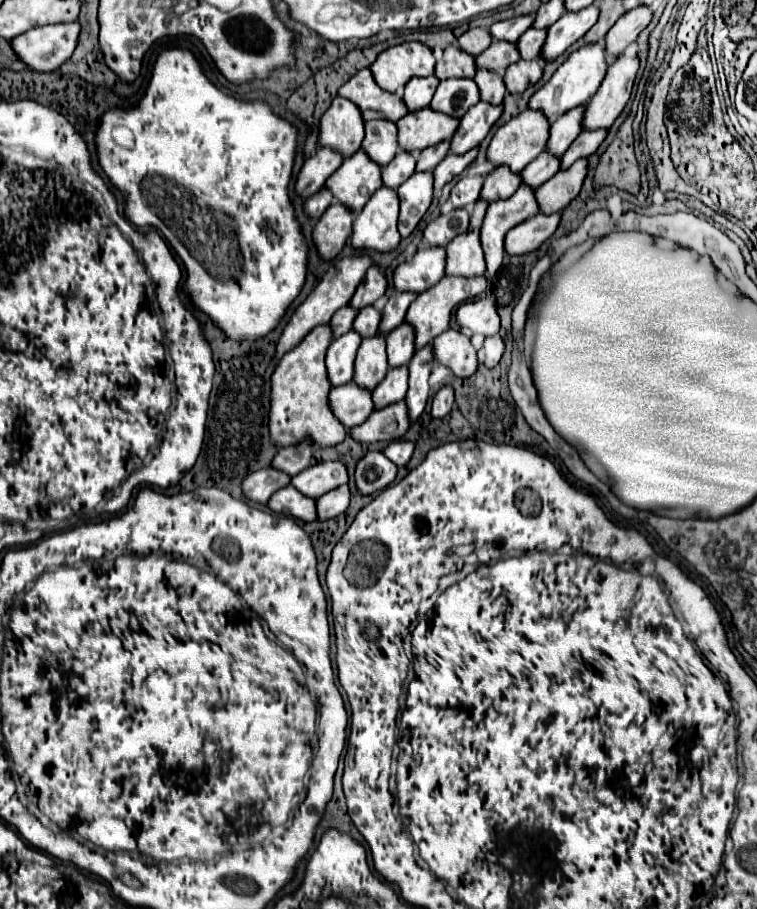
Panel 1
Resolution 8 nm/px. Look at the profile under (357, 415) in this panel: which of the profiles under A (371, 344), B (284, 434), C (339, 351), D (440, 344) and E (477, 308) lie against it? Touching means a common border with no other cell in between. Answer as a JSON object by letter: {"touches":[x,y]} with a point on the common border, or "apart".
{"A":{"touches":[361,385]},"B":{"touches":[335,413]},"C":{"touches":[342,384]},"D":"apart","E":"apart"}

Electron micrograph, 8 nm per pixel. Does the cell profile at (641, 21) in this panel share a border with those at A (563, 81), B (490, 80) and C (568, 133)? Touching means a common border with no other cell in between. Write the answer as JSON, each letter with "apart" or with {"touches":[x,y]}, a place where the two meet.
{"A":{"touches":[605,50]},"B":"apart","C":"apart"}

